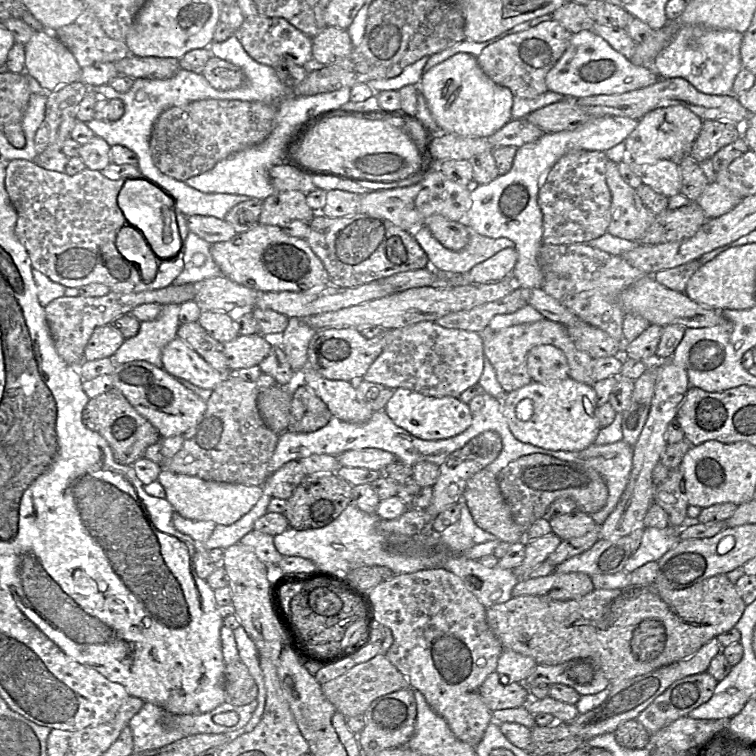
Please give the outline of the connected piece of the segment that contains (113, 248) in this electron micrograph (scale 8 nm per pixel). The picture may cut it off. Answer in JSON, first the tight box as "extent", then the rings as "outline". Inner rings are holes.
{"extent":[5,159,183,293],"outline":[[[16,159],[5,163],[5,188],[17,213],[15,235],[28,252],[34,269],[53,282],[68,288],[79,288],[91,283],[101,283],[111,292],[139,293],[157,290],[172,285],[183,271],[183,247],[180,253],[169,259],[159,259],[155,279],[147,283],[142,280],[135,262],[136,257],[147,257],[149,245],[139,230],[130,225],[117,203],[118,194],[126,178],[111,180],[98,170],[83,169],[68,175],[43,168],[36,161]]]}

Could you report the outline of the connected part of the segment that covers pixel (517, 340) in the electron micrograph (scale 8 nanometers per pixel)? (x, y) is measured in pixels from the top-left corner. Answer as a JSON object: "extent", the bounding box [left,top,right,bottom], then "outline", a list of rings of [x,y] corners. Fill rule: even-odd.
{"extent":[483,318,594,393],"outline":[[[543,318],[537,322],[514,325],[483,335],[484,356],[493,366],[496,379],[506,393],[515,391],[532,382],[527,370],[527,354],[538,345],[552,345],[560,349],[567,359],[569,377],[589,386],[594,385],[592,357],[577,349],[568,335],[566,326]]]}

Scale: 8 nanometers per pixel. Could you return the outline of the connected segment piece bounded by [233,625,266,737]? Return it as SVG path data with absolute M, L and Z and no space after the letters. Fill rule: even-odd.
M241 625L233 632L240 660L248 668L248 671L253 677L258 688L258 695L256 698L257 707L248 723L242 729L236 731L236 737L238 737L243 733L251 732L260 722L266 703L266 688L264 684L263 672L259 663L258 650L255 644Z

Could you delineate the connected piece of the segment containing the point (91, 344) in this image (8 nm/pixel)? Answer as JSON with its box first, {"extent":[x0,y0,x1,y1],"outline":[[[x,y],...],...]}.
{"extent":[84,325,125,361],"outline":[[[112,325],[95,329],[84,350],[84,359],[94,361],[112,357],[121,347],[125,338]]]}

